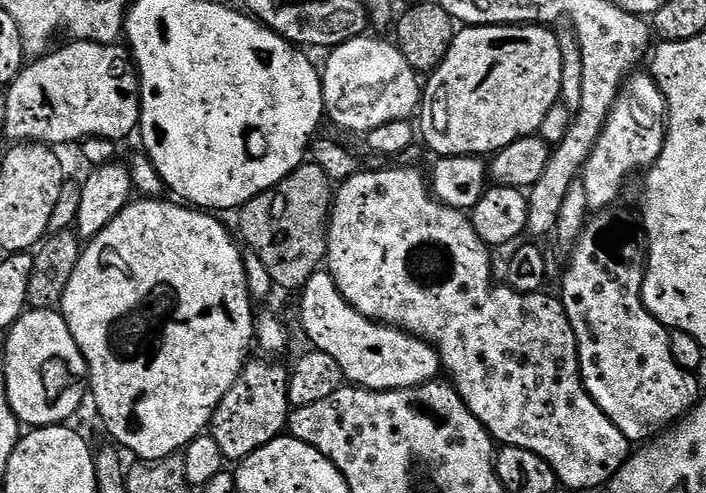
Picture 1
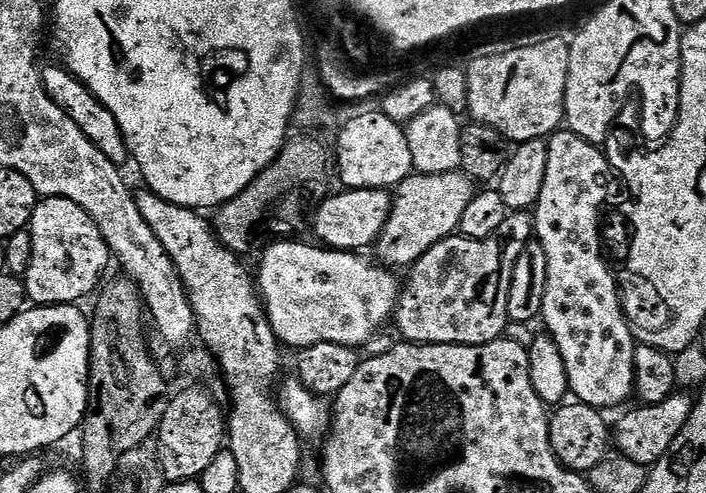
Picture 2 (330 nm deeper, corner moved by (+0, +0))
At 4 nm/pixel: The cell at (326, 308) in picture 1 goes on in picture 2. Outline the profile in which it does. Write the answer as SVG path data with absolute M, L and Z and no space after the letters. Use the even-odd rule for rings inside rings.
M284 238L279 242L272 242L268 249L264 252L264 257L260 260L260 276L258 272L258 291L260 299L264 305L264 310L268 314L268 321L274 330L276 339L281 345L292 347L292 350L299 350L306 346L314 346L318 342L338 342L338 346L350 346L354 349L359 349L360 344L364 344L384 323L393 319L396 310L396 301L400 298L400 290L402 287L401 281L396 281L397 273L389 270L387 267L381 266L379 263L367 260L367 255L357 254L356 252L346 252L343 250L333 250L327 246L317 246L312 244L292 244L291 239Z

